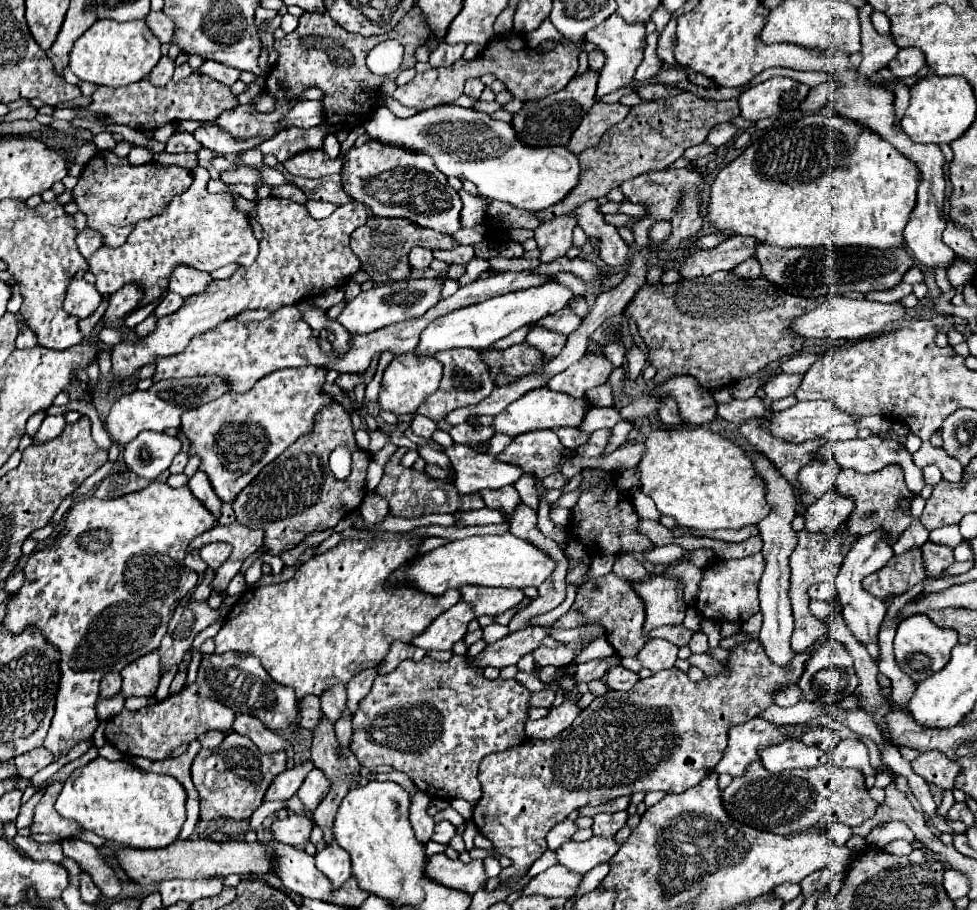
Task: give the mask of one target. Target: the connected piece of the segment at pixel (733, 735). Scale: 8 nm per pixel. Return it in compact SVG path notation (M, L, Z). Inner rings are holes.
M754 717L742 725L734 725L728 731L728 747L722 761L714 767L714 773L728 773L732 777L742 777L750 763L760 761L760 751L778 745L790 737L800 739L804 733L818 729L820 725L806 725L800 733L790 733L782 725L770 723L762 717Z

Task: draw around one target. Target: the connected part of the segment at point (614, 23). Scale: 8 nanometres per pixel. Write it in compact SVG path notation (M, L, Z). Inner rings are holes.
M614 13L606 21L602 21L602 25L598 25L590 33L586 33L586 41L596 43L606 55L606 65L604 65L600 79L598 79L596 101L600 101L604 95L614 93L616 89L626 87L634 81L634 73L636 73L636 69L644 57L644 47L646 47L644 25L628 25L622 21L622 17L618 17L618 13Z

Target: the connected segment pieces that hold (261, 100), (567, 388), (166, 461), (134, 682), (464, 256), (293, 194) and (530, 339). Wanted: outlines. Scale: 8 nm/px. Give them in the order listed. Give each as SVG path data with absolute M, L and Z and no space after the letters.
M264 89L252 100L252 103L262 112L270 112L274 110L276 100L270 95L266 95Z
M586 353L582 361L572 363L562 373L548 379L552 391L562 391L574 399L586 399L586 393L594 387L600 387L610 377L614 365L604 355Z
M142 431L124 447L124 461L136 475L156 479L164 469L170 467L180 447L182 445L176 437Z
M158 651L140 657L138 661L126 665L122 671L120 695L128 697L148 697L156 691L160 681L160 657Z
M459 245L452 250L432 251L434 258L444 261L448 264L456 263L466 266L467 263L474 257L474 248L472 246Z
M286 183L286 185L280 185L280 187L270 187L270 191L272 191L274 197L288 197L288 199L292 199L292 201L306 203L306 195L304 195L296 185Z
M528 325L528 327L530 327L530 331L528 331L524 343L542 353L542 363L534 369L534 373L538 373L548 365L548 361L552 361L564 349L566 335L546 329L546 327L540 327L540 325Z

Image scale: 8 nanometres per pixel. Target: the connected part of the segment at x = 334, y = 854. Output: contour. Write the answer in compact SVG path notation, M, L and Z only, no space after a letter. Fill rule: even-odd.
M336 843L326 845L316 853L316 867L330 879L334 889L340 889L352 875L350 855Z

